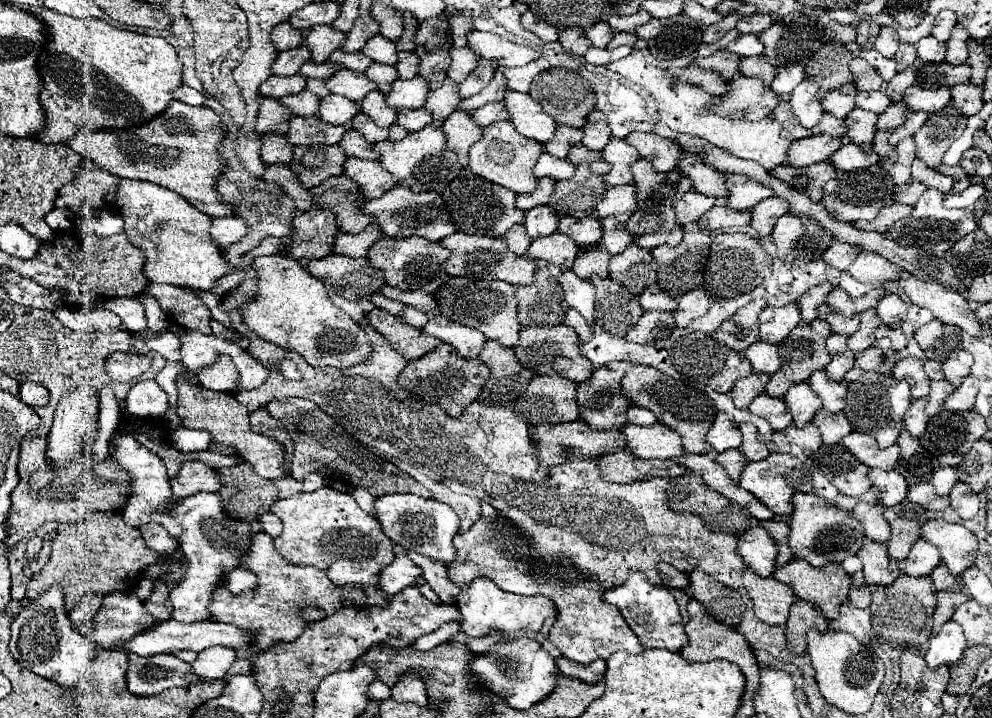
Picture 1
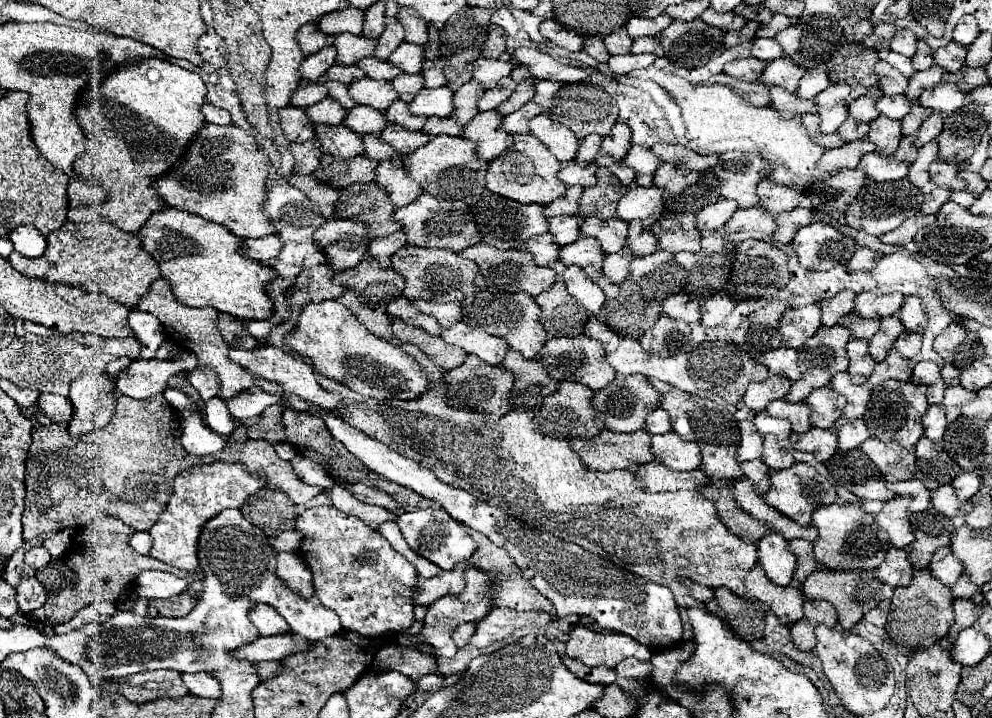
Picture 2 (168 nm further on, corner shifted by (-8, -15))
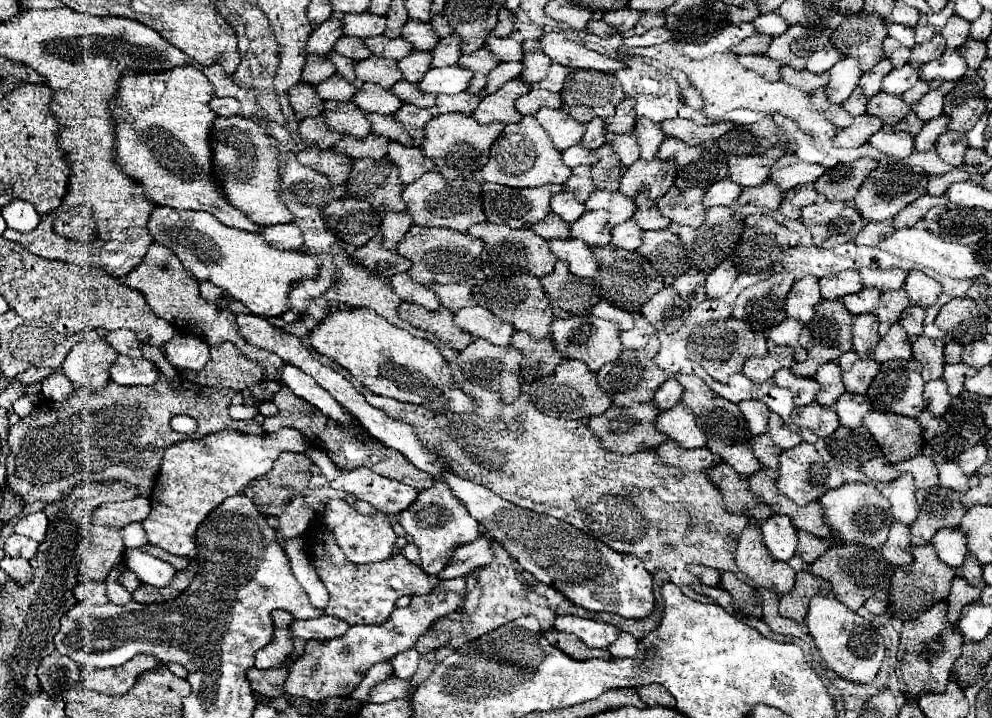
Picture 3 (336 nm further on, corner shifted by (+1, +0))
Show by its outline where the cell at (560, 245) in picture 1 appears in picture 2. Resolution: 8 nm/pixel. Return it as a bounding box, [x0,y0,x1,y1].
[559,237,605,277]

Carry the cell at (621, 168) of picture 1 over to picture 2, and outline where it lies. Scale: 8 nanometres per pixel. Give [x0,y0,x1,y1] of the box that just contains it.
[625,145,661,187]

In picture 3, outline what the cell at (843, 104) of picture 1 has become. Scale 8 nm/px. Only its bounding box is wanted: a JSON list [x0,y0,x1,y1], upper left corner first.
[860,58,892,98]

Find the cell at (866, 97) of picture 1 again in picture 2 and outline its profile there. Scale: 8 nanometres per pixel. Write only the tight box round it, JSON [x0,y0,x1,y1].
[877,95,911,119]

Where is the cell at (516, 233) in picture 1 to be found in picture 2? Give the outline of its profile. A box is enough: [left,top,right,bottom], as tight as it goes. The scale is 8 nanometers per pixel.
[527,233,559,265]

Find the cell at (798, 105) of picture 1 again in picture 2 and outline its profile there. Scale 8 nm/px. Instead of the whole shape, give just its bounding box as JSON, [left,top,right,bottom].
[815,85,849,133]

